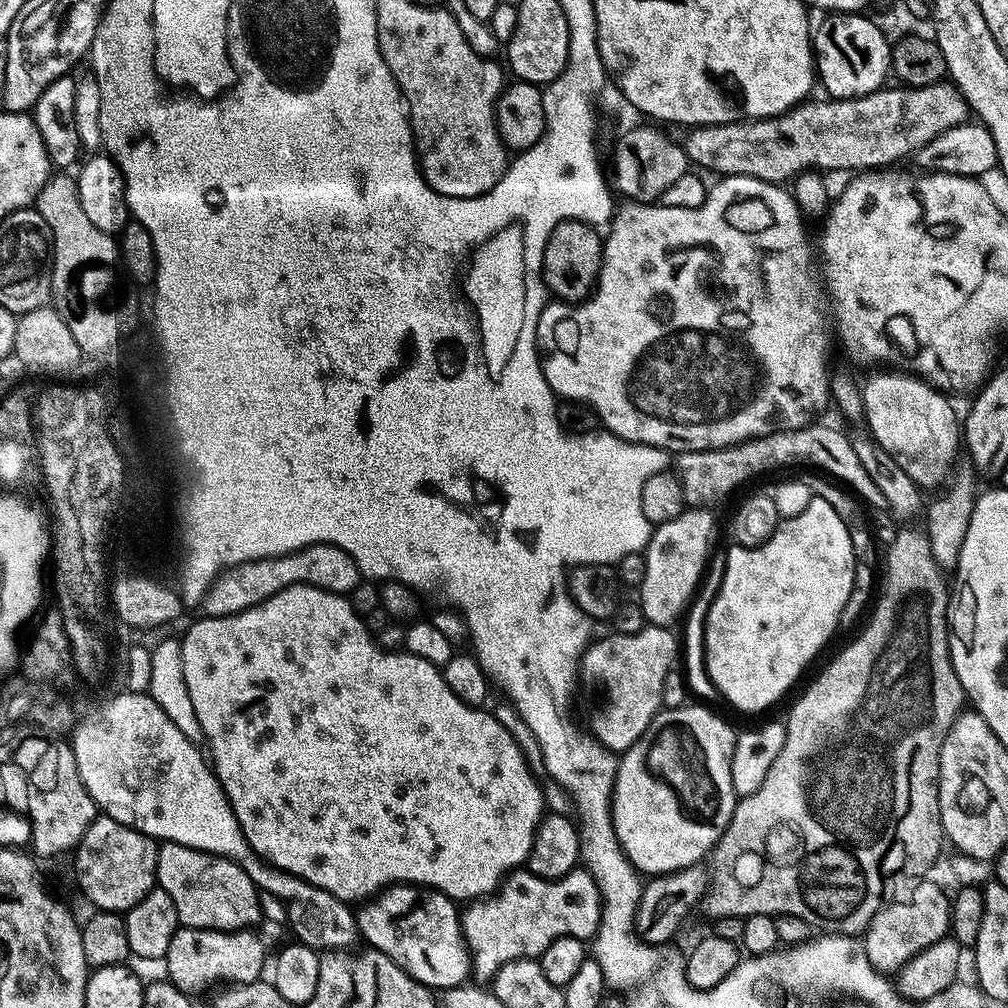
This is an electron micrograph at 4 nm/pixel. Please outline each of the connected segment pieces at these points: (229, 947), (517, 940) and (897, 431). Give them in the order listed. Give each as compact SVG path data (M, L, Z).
M177 928L162 961L163 967L168 967L167 979L178 990L189 994L197 994L211 984L249 984L261 979L266 972L264 940L254 933L252 930L219 932L217 928Z
M527 870L511 873L500 885L498 894L469 903L463 909L464 941L468 944L469 952L472 953L475 979L488 982L498 969L506 966L506 962L538 958L544 953L546 946L550 946L550 942L554 942L560 936L573 936L583 941L595 937L600 925L601 909L600 886L586 870L566 874L561 880L543 880L541 876L536 876Z
M876 372L868 381L863 381L866 428L914 483L924 490L935 489L947 481L957 459L962 424L958 416L956 420L956 412L941 389L915 374L904 372Z

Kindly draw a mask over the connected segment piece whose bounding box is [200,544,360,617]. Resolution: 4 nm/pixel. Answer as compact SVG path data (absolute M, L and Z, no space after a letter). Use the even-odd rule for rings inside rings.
M312 544L298 552L290 552L274 559L254 560L238 565L223 572L208 589L201 601L203 613L210 617L226 617L240 613L244 609L260 604L268 597L281 592L290 585L312 584L317 588L341 594L349 593L357 585L358 567L348 556L339 550L333 550L328 544Z

